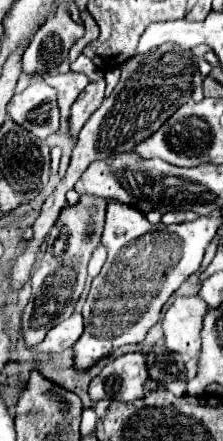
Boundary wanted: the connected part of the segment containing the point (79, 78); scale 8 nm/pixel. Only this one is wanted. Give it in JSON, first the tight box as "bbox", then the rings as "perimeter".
{"bbox":[43,72,89,132],"perimeter":[[[67,72],[67,74],[55,74],[55,76],[43,76],[43,80],[57,90],[57,100],[59,100],[59,110],[61,110],[61,132],[67,130],[67,116],[69,108],[75,102],[75,98],[81,94],[81,90],[89,84],[87,76],[77,74],[77,72]]]}

